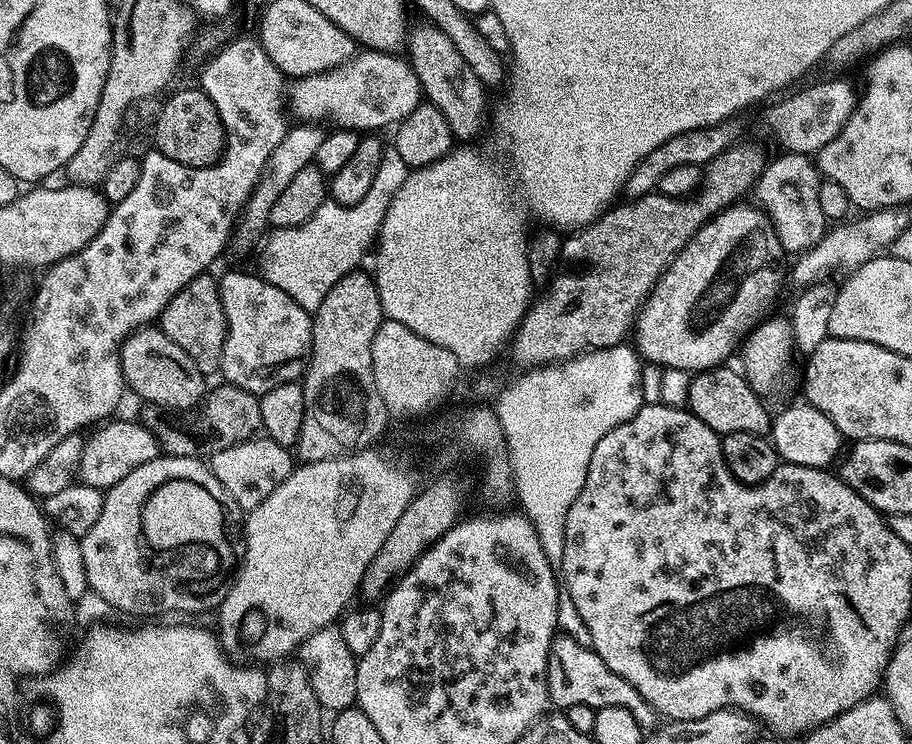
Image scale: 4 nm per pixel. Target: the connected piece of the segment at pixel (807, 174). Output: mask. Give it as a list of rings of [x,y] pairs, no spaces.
[[[784,152],[777,160],[769,159],[754,185],[755,203],[764,209],[778,234],[785,253],[803,254],[813,248],[826,231],[822,205],[818,202],[821,175],[813,161],[803,152]]]

